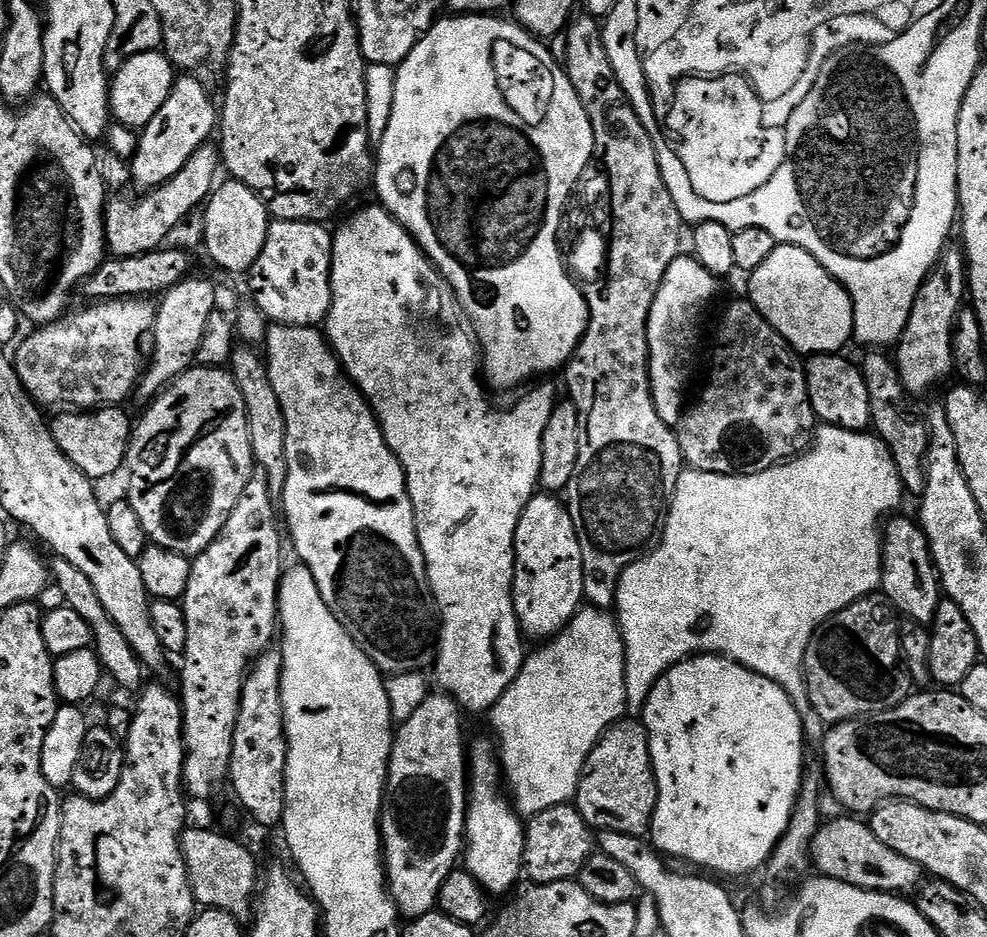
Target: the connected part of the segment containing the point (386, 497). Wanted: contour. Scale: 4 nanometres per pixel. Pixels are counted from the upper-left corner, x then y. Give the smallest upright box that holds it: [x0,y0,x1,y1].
[266,324,438,674]

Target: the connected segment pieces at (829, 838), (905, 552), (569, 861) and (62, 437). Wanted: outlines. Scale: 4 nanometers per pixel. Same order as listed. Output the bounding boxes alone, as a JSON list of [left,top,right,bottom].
[[810,814,926,894],[880,519,942,626],[524,803,594,884],[50,406,133,482]]

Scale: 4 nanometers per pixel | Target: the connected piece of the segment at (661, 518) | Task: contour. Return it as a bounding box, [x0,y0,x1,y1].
[563,14,685,610]

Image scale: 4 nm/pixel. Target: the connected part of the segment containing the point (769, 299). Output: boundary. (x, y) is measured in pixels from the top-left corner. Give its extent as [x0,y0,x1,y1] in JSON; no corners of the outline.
[748,243,854,354]

